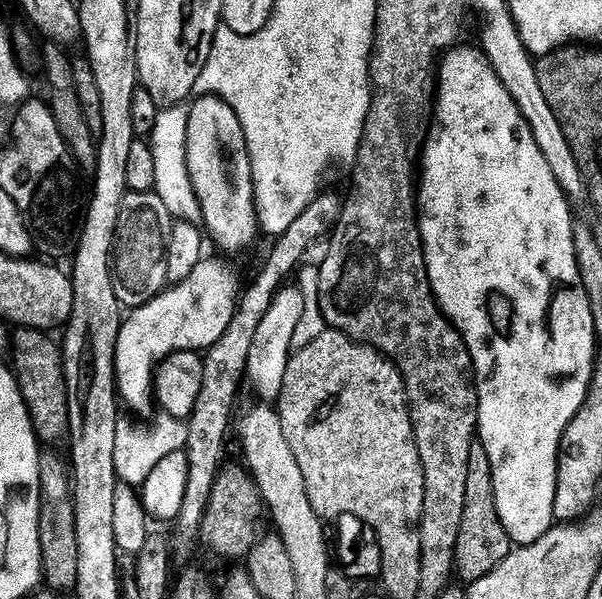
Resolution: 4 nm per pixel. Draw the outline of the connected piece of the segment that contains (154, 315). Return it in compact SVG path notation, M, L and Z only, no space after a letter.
M200 260L197 268L193 268L193 272L189 272L187 278L164 289L163 293L155 295L152 302L134 307L128 313L131 315L128 318L126 315L125 321L120 325L119 339L115 345L115 385L118 397L126 409L128 406L129 409L143 414L150 406L153 406L155 371L163 359L179 350L206 352L213 344L217 344L217 340L221 340L225 328L229 328L237 305L235 280L221 263L207 261Z

